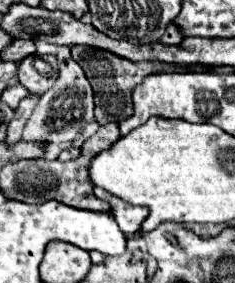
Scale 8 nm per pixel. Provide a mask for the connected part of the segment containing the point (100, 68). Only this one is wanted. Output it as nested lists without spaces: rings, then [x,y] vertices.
[[[73,45],[71,47],[73,59],[85,69],[87,79],[93,85],[95,91],[95,119],[105,125],[111,121],[123,121],[133,113],[133,89],[137,87],[139,81],[143,81],[149,73],[161,73],[161,71],[187,71],[187,67],[177,67],[177,65],[157,65],[155,61],[143,61],[143,63],[133,63],[123,57],[115,57],[115,53],[105,53],[103,49],[93,49],[93,47],[83,47],[83,45]]]

